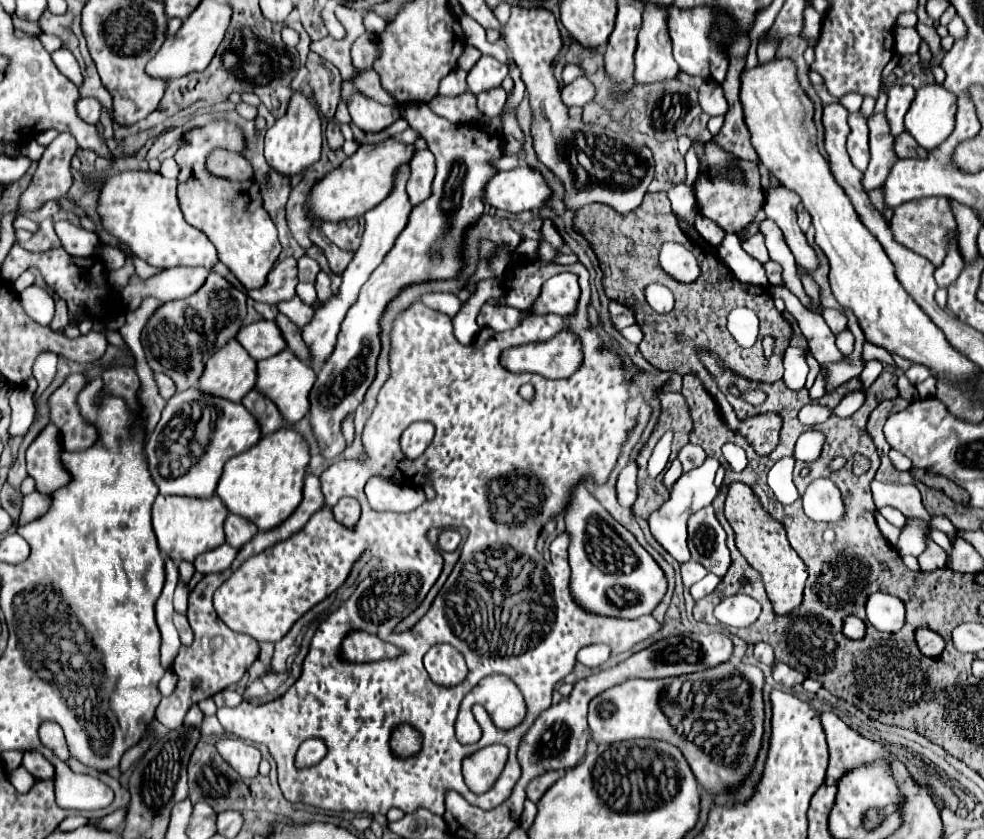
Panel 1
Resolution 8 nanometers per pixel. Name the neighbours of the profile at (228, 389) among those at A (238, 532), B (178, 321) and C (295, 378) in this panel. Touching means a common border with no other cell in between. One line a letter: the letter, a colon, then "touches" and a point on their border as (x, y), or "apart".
A: apart
B: touches (209, 358)
C: touches (256, 374)

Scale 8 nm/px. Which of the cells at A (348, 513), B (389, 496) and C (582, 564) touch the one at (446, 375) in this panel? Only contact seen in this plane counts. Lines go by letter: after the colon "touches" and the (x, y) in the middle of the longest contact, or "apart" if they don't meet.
A: touches (343, 522)
B: touches (385, 510)
C: touches (575, 598)

